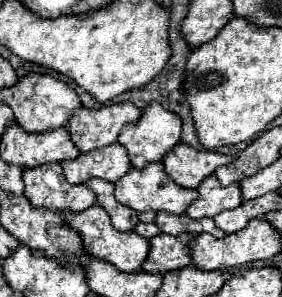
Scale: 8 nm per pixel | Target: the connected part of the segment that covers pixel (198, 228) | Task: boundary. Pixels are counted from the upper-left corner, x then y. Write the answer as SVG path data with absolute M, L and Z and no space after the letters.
M166 211L156 213L156 225L160 231L168 235L180 233L210 233L214 237L224 237L226 233L220 231L212 219L190 219L188 215L168 215Z

